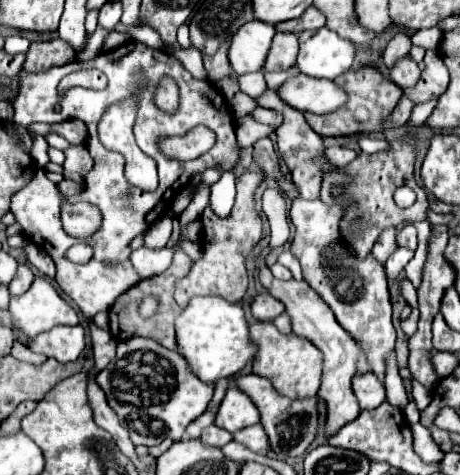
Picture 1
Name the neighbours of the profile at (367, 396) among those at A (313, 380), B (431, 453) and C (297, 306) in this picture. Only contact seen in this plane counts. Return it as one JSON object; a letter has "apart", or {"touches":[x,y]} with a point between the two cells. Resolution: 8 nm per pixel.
{"A":"apart","B":"apart","C":{"touches":[355,393]}}

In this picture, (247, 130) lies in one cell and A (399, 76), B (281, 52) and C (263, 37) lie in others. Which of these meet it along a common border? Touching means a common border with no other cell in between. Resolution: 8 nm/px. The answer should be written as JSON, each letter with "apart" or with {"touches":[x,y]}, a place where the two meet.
{"A":"apart","B":"apart","C":"apart"}

